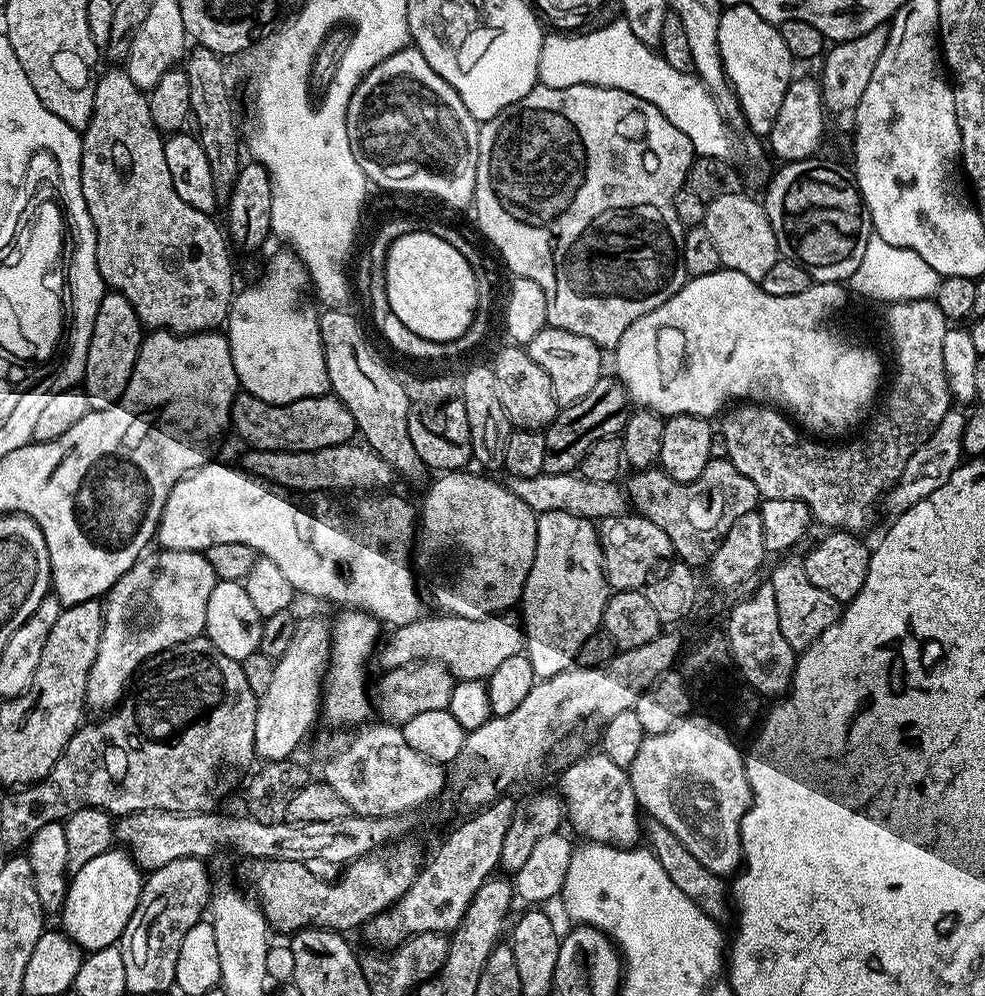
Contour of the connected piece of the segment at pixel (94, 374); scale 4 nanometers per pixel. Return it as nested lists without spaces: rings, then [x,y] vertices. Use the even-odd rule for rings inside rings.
[[[105,291],[98,314],[92,318],[94,330],[90,334],[90,346],[86,350],[86,366],[82,387],[93,410],[114,406],[126,394],[130,374],[140,356],[140,344],[146,335],[134,306],[126,302],[120,292]]]

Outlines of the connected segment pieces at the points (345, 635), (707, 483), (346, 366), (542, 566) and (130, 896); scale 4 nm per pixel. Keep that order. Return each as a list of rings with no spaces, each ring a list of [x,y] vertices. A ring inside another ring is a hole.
[[[344,610],[339,614],[341,616],[332,624],[332,654],[322,688],[322,716],[332,726],[360,726],[369,719],[368,704],[370,708],[370,688],[364,685],[364,663],[371,656],[373,659],[377,651],[382,624],[369,612]]]
[[[726,458],[709,460],[706,470],[702,470],[702,474],[698,478],[694,478],[694,482],[685,484],[671,480],[659,466],[641,468],[633,471],[631,475],[628,484],[626,483],[627,503],[631,507],[633,504],[636,507],[633,509],[644,515],[650,522],[654,522],[654,526],[660,527],[666,534],[666,538],[670,538],[673,553],[683,563],[693,566],[707,565],[712,555],[718,550],[726,530],[730,530],[730,526],[734,526],[734,522],[738,522],[738,518],[742,518],[742,514],[753,511],[761,499],[754,482],[750,482],[750,478],[746,478],[746,474],[742,474],[742,470],[738,470]]]
[[[324,310],[319,313],[320,337],[322,338],[322,350],[326,358],[326,374],[328,375],[328,387],[331,395],[337,396],[350,410],[354,418],[359,435],[367,447],[372,448],[397,473],[409,472],[416,476],[419,472],[425,471],[425,466],[418,458],[414,450],[414,442],[410,442],[408,433],[408,392],[396,381],[396,376],[372,353],[372,348],[368,345],[368,340],[364,337],[364,332],[360,329],[360,324],[348,313],[348,310]]]
[[[565,512],[539,513],[534,566],[522,597],[524,646],[537,678],[548,680],[576,664],[582,642],[601,631],[609,595],[597,525]]]
[[[109,850],[90,858],[86,866],[71,873],[68,893],[64,899],[62,930],[85,953],[97,952],[116,944],[124,935],[144,889],[142,869],[132,861],[127,851]]]

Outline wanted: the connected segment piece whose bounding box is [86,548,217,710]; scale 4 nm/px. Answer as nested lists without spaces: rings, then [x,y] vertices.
[[[169,548],[155,551],[141,556],[135,566],[126,570],[126,574],[122,574],[108,595],[103,597],[102,642],[86,682],[86,704],[89,709],[115,709],[124,699],[126,689],[139,672],[140,665],[151,656],[204,632],[206,602],[217,581],[214,566],[210,566],[203,552]]]

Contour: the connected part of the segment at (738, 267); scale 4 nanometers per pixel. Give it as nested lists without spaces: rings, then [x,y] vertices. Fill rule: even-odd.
[[[740,192],[714,198],[707,203],[702,227],[706,234],[710,234],[714,246],[717,247],[721,265],[738,274],[746,274],[746,278],[757,282],[766,278],[770,266],[774,266],[774,262],[781,259],[774,226],[770,226],[770,218],[757,197],[755,200],[754,197]]]

